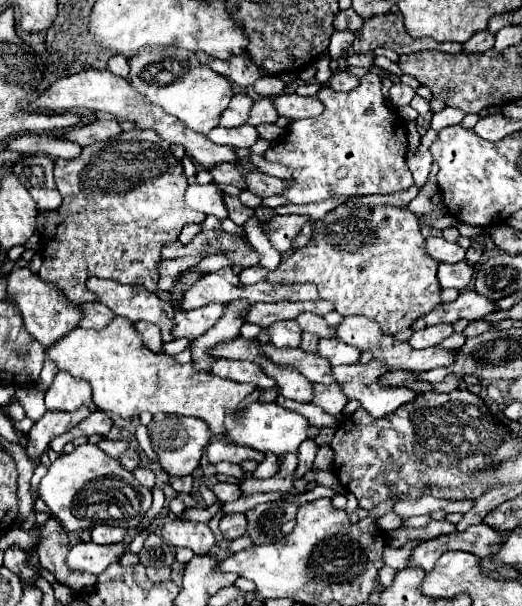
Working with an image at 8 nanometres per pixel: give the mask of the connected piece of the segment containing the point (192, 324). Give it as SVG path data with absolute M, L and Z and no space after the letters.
M207 305L207 307L201 307L201 309L175 313L173 339L181 339L181 337L187 337L191 341L197 339L209 327L213 327L213 323L221 317L223 311L225 311L225 305Z

